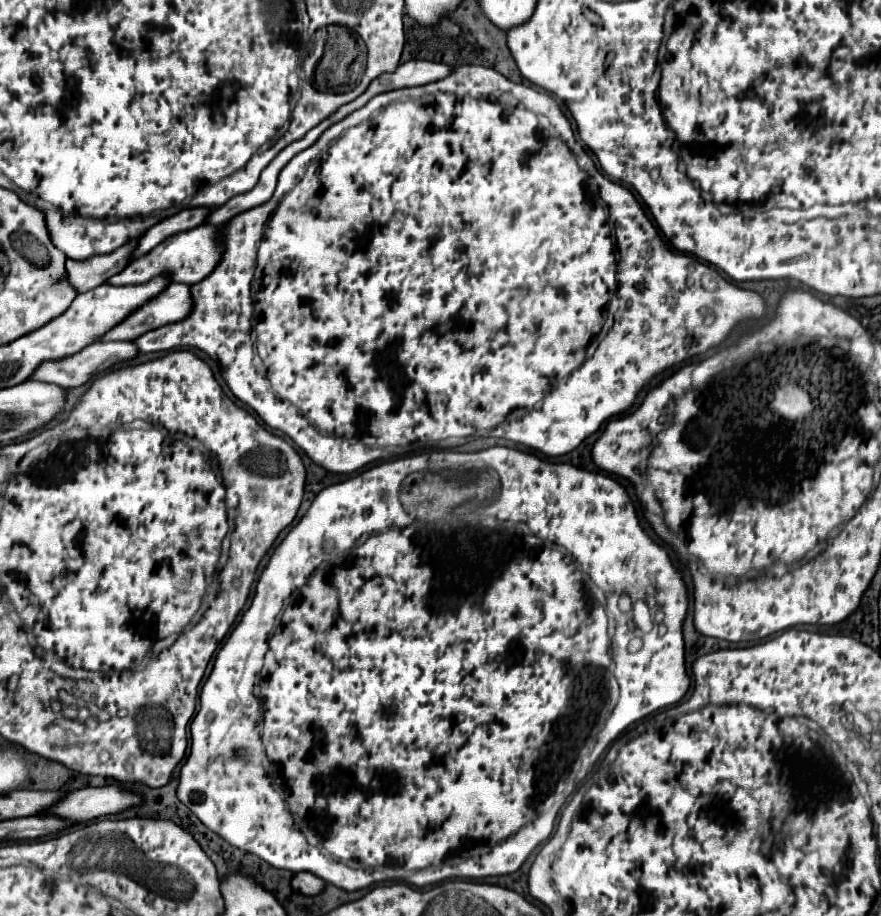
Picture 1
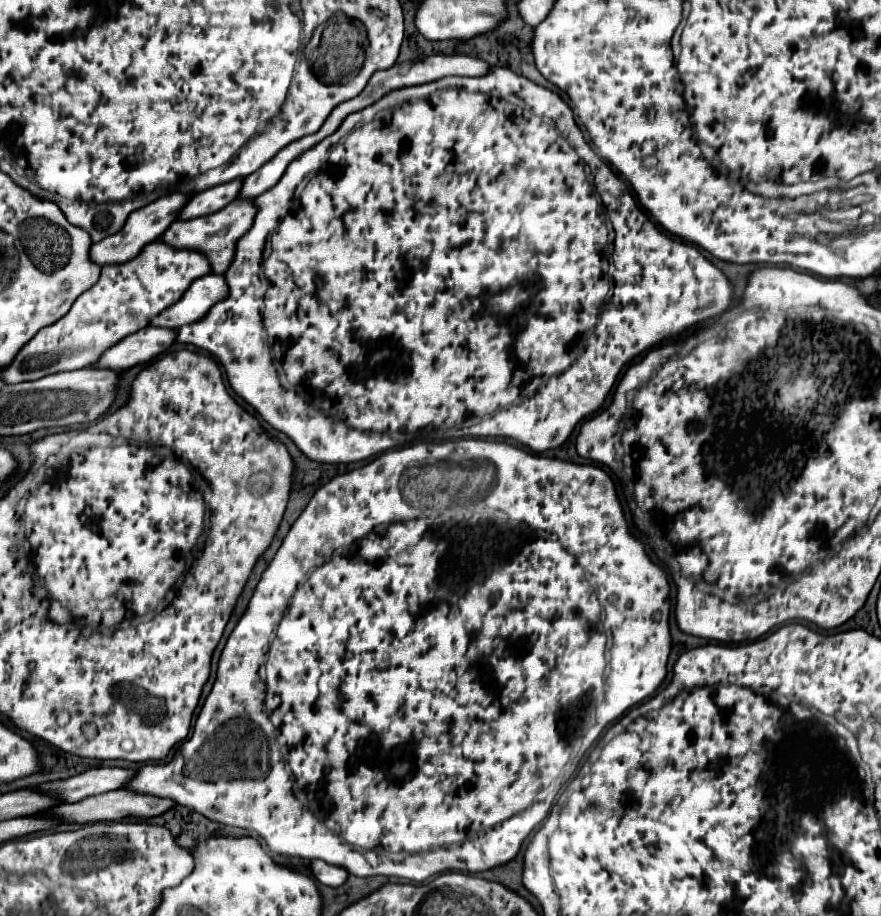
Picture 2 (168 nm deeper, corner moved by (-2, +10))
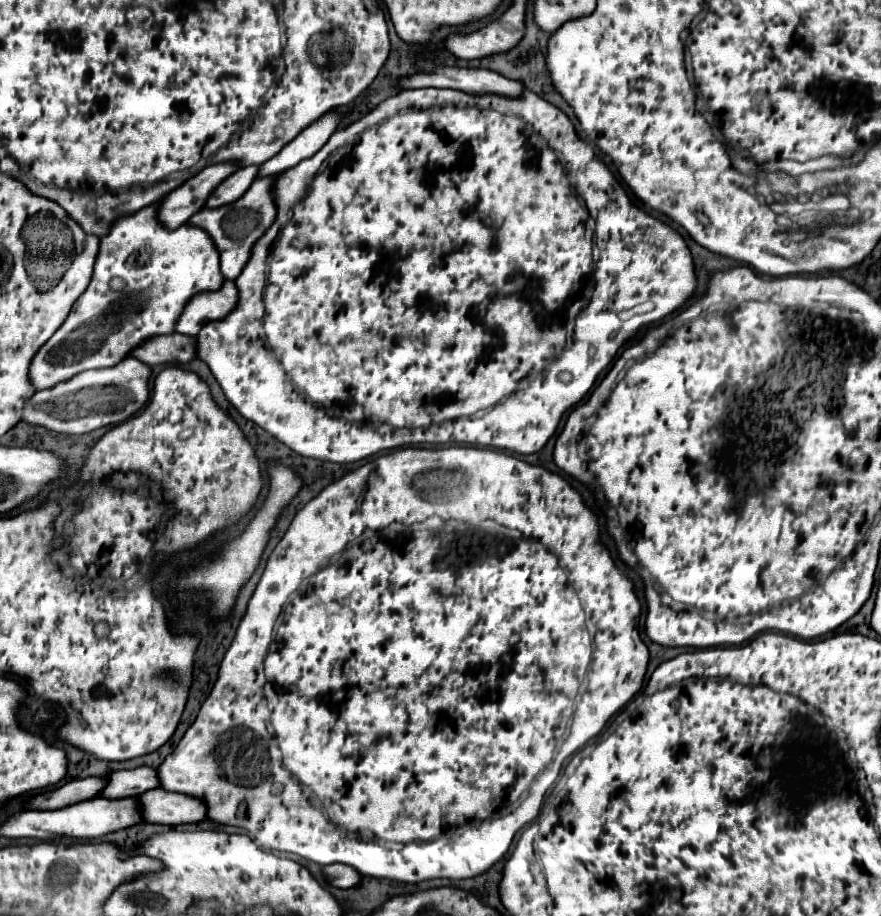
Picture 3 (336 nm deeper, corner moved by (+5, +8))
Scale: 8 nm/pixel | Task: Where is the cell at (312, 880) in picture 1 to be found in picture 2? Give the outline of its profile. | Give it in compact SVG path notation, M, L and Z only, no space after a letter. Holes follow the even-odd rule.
M313 860L311 862L311 872L325 886L341 886L347 880L347 876L349 876L349 872L345 868L327 864L323 860Z

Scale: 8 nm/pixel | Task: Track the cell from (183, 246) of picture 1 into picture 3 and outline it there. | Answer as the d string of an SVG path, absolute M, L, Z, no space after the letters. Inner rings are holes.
M258 178L252 182L252 186L246 190L246 194L242 198L238 198L236 202L220 206L220 208L212 208L212 210L202 208L188 220L188 226L202 228L216 244L216 248L220 252L220 272L228 280L234 280L242 272L244 264L250 258L250 250L252 250L254 242L266 232L266 228L276 218L276 206L274 206L272 194L270 194L272 182L274 182L274 178L268 178L268 180Z

